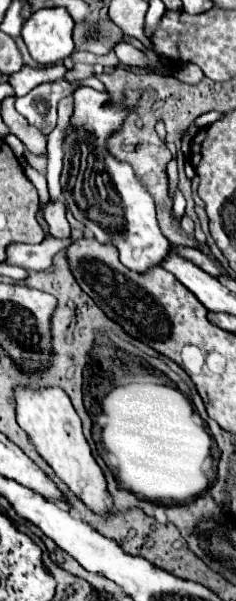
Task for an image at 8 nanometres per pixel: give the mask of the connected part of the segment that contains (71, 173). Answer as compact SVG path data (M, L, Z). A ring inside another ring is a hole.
M79 87L75 91L75 109L71 115L71 121L75 123L75 131L73 135L69 135L65 139L67 145L67 155L63 159L63 173L61 173L61 189L65 195L65 201L69 205L69 209L73 211L75 219L81 221L99 243L109 243L115 245L119 251L119 259L125 267L129 267L135 273L147 273L151 267L161 265L171 251L171 243L167 241L167 237L161 233L157 219L155 219L155 203L151 199L151 195L147 193L147 189L143 187L143 183L135 177L133 169L127 163L119 163L117 159L113 159L107 151L105 151L105 139L117 131L127 115L125 109L117 109L115 103L111 103L109 107L105 107L107 101L111 101L111 95L105 91L97 91L91 87Z

